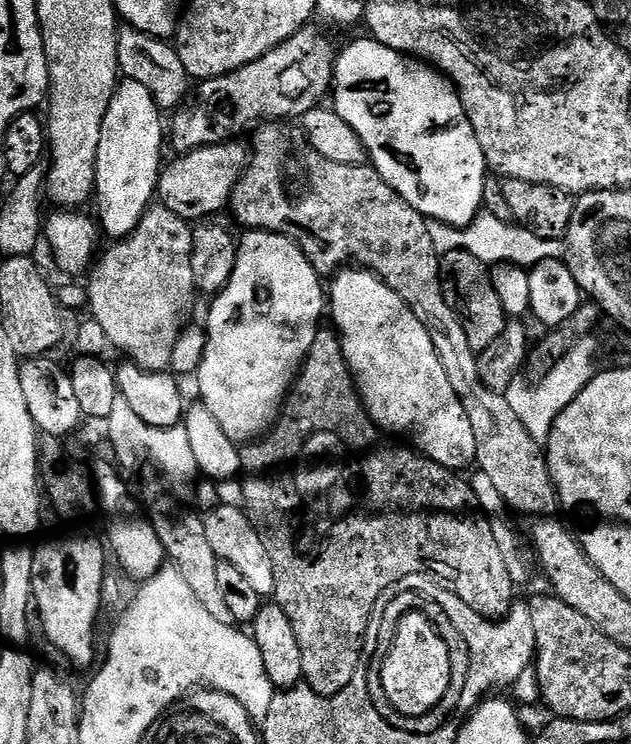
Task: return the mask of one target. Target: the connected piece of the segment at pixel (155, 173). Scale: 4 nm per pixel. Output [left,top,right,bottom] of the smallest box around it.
[94,79,165,242]

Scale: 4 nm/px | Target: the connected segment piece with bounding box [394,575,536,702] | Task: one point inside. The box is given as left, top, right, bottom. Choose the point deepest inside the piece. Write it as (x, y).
(501, 650)

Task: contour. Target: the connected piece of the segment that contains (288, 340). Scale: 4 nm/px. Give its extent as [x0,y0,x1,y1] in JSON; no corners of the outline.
[198,230,326,442]

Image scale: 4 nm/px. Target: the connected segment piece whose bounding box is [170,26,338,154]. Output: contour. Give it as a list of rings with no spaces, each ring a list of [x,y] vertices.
[[[312,27],[299,28],[293,36],[286,38],[286,42],[230,74],[199,81],[187,103],[175,109],[172,136],[170,132],[173,153],[227,144],[240,138],[248,127],[251,129],[261,122],[303,118],[310,110],[321,107],[323,100],[320,99],[327,97],[332,87],[338,48]]]

